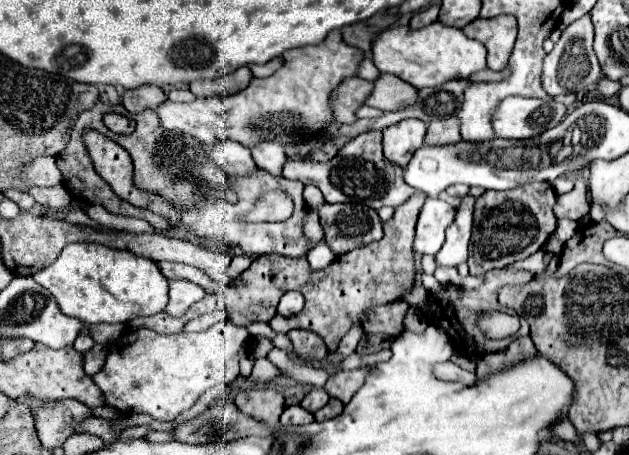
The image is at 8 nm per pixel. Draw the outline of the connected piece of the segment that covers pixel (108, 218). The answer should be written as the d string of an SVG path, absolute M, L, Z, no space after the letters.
M86 204L84 212L88 214L90 220L94 220L96 224L110 228L110 230L130 230L130 232L154 232L154 228L138 218L130 218L130 216L116 216L110 210L106 210L104 206L94 206L94 204Z

